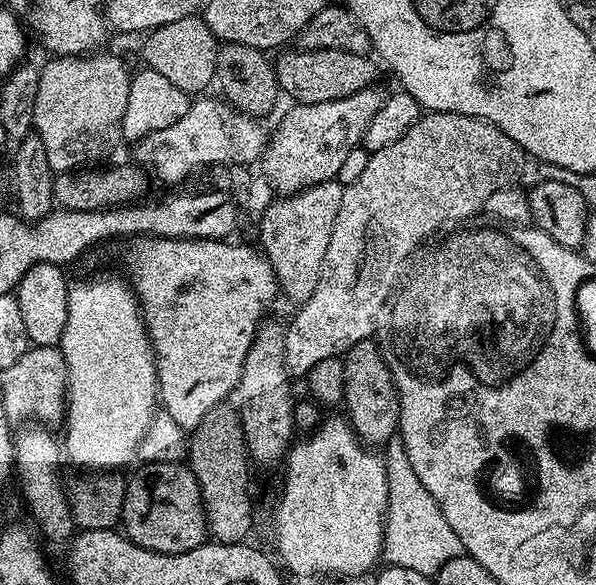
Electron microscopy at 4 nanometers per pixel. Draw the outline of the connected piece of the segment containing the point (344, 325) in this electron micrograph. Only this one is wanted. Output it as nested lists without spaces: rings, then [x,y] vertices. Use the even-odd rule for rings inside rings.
[[[454,112],[425,113],[414,123],[411,128],[403,133],[387,147],[369,154],[367,167],[363,167],[359,179],[355,183],[344,186],[343,203],[339,203],[339,215],[335,215],[335,227],[331,227],[331,243],[327,243],[327,255],[323,255],[323,267],[319,271],[319,283],[315,283],[315,291],[311,299],[300,302],[297,314],[293,317],[293,322],[285,325],[285,365],[289,368],[290,374],[294,378],[304,378],[323,359],[341,357],[348,353],[355,343],[370,340],[374,336],[373,332],[377,329],[377,320],[381,317],[381,312],[390,304],[389,292],[397,285],[397,276],[401,273],[401,268],[405,265],[405,260],[428,239],[432,233],[440,231],[444,225],[453,225],[456,221],[465,221],[472,213],[481,213],[487,199],[495,191],[510,188],[517,177],[517,172],[521,169],[521,157],[523,151],[517,146],[509,135],[504,135],[494,124],[489,121],[481,120],[475,116],[455,115]]]

